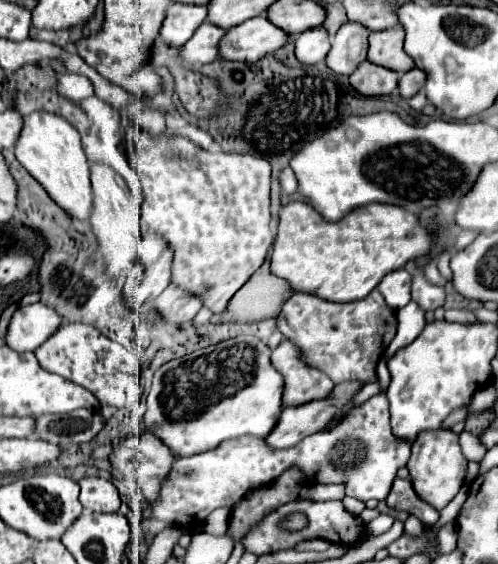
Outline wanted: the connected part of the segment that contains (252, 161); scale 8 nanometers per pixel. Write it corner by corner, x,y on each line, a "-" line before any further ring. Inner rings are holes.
132,128
128,138
136,144
132,168
138,172
144,188
142,220
162,236
172,248
172,276
170,282
202,298
204,308
222,314
244,282
262,266
274,234
270,230
270,164
260,156
206,152
188,142
186,138
164,134
150,138
140,128

